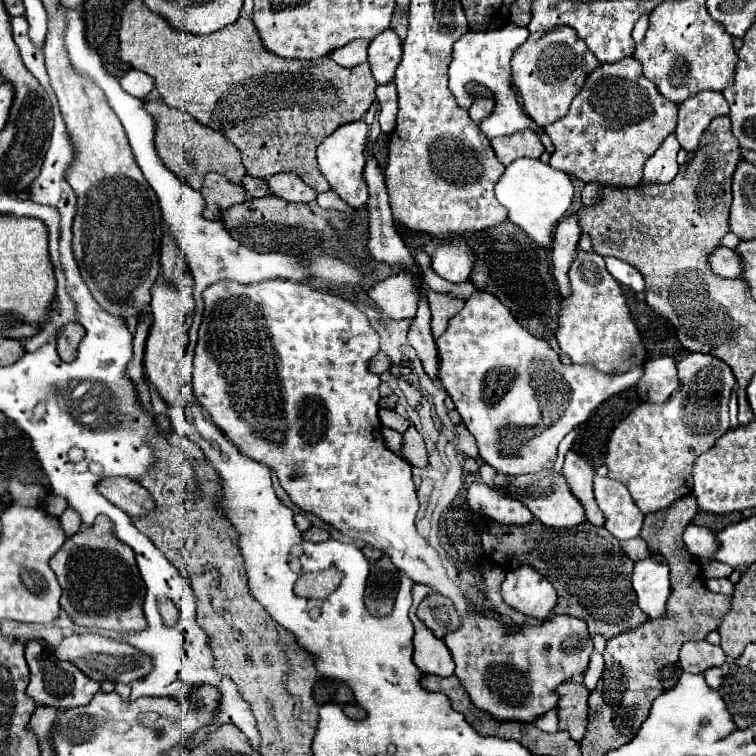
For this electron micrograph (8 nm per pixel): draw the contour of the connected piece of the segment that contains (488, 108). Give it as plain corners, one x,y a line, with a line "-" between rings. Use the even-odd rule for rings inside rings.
483,99
483,101
473,101
471,105
471,119
473,121
481,121
485,117
489,117
495,109
495,101
493,99

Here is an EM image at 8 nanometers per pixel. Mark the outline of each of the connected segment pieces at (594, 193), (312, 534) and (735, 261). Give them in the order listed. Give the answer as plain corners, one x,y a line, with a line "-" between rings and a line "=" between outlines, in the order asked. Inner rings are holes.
587,183
587,185
585,185
585,191
583,191
583,203
585,203
585,205
589,205
591,201
595,203
595,201
601,197
601,195
599,195
601,189
603,189
603,185
599,185
599,183
=
309,527
305,533
301,533
305,541
313,541
313,543
319,543
319,541
325,541
329,539
329,533
325,529
319,529
319,527
=
727,247
715,249
715,253
709,257
709,267
717,277
723,277
723,279
733,279
743,273
739,255

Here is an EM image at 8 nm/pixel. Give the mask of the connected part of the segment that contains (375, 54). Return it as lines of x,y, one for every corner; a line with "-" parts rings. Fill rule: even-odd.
385,29
381,37
375,37
369,45
369,65
377,85
387,85
395,77
395,69
401,61
401,39
393,29

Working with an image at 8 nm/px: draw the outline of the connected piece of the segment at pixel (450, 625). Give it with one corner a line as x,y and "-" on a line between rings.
437,593
425,597
417,609
417,617
441,639
447,633
455,631
461,625
453,603
447,597
439,597

